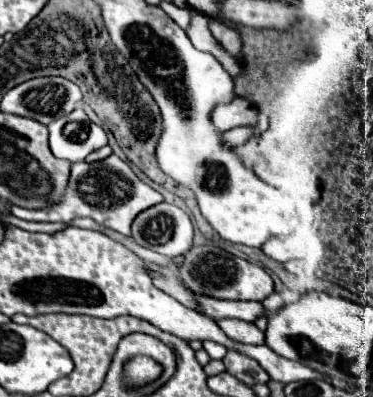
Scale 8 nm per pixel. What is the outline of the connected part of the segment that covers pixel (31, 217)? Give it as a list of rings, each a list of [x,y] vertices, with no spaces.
[[[111,154],[109,158],[101,162],[79,162],[71,166],[67,188],[57,204],[51,204],[41,210],[29,210],[21,206],[11,206],[11,214],[29,220],[29,222],[71,222],[75,218],[91,218],[97,224],[103,224],[123,236],[131,234],[131,224],[135,216],[149,206],[155,206],[163,202],[163,196],[149,188],[145,182],[141,182],[127,162],[123,162],[119,156]]]

